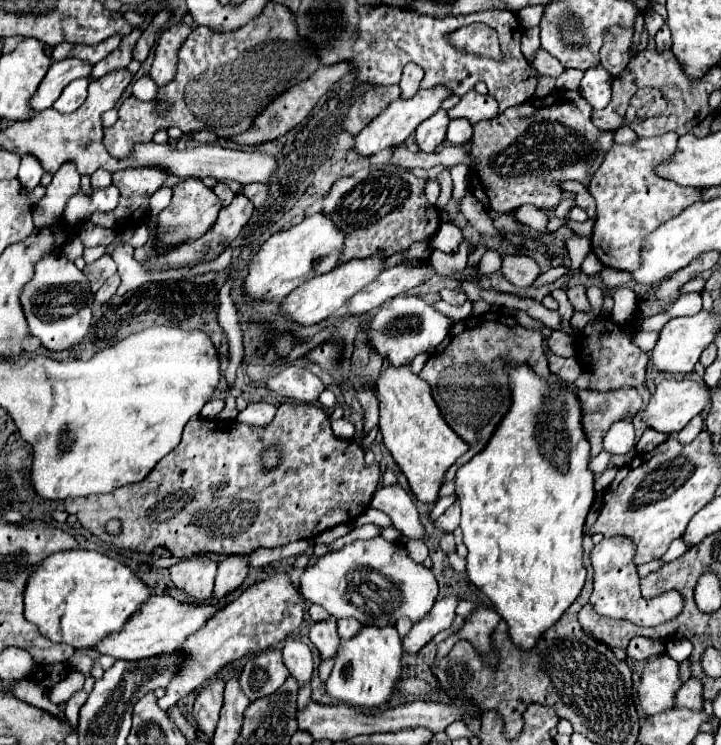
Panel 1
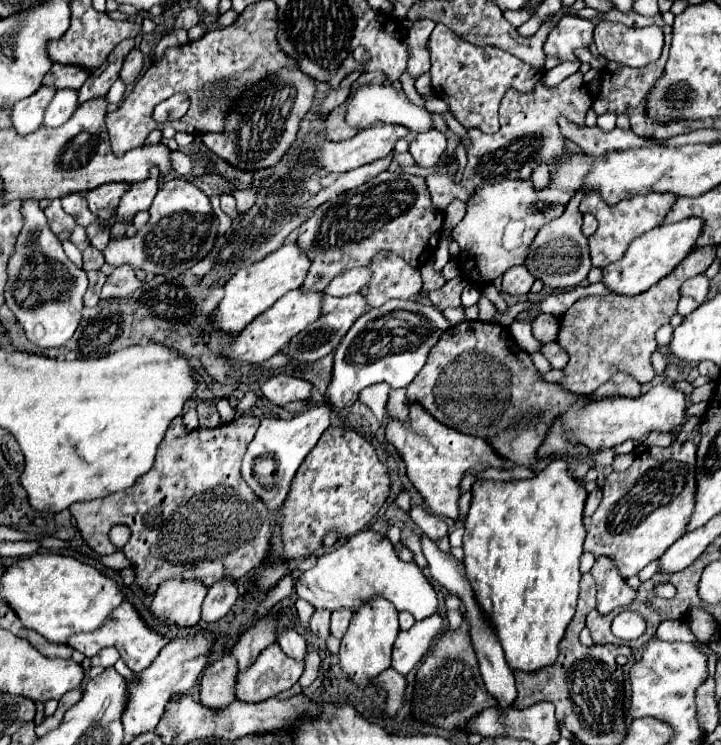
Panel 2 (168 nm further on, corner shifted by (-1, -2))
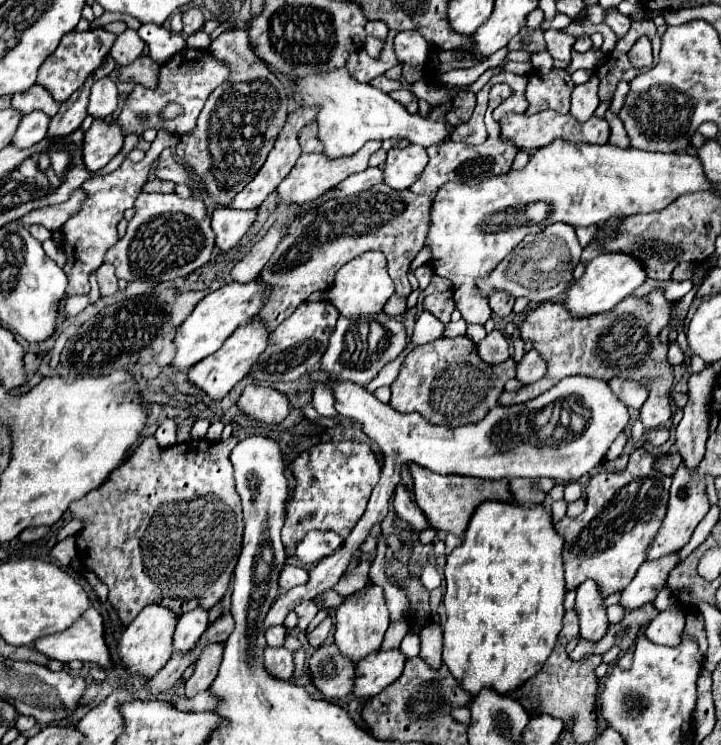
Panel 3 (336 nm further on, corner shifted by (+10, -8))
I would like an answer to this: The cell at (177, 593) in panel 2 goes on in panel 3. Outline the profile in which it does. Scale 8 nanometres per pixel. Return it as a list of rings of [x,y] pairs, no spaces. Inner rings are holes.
[[[150,604],[122,632],[122,636],[118,640],[118,656],[122,660],[122,666],[132,676],[152,678],[170,660],[170,656],[172,656],[172,634],[174,634],[176,620],[178,620],[178,616],[172,614],[168,608],[158,606],[158,604]]]

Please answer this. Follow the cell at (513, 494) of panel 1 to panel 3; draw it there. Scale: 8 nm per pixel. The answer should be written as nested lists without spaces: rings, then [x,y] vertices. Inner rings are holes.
[[[484,502],[476,508],[464,542],[448,556],[444,576],[444,650],[442,662],[460,686],[474,698],[482,688],[498,694],[518,690],[532,678],[550,656],[564,616],[564,566],[562,566],[562,536],[554,530],[550,512],[536,504],[522,508],[504,502]]]

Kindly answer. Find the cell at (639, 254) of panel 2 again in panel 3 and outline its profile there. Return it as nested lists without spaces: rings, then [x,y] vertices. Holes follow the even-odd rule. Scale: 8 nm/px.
[[[600,254],[596,256],[584,270],[582,278],[576,280],[566,292],[562,304],[566,310],[570,310],[572,318],[584,318],[600,312],[612,310],[622,298],[630,296],[642,282],[646,280],[644,268],[638,264],[638,260],[626,256],[626,254]]]

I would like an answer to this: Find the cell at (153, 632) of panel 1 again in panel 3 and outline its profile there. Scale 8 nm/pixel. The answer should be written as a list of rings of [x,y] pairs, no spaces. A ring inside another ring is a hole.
[[[88,608],[82,618],[78,618],[68,630],[50,634],[48,638],[38,638],[38,642],[34,642],[34,650],[48,656],[50,660],[60,660],[66,664],[72,660],[82,660],[98,664],[102,668],[110,666],[102,616],[96,608]]]

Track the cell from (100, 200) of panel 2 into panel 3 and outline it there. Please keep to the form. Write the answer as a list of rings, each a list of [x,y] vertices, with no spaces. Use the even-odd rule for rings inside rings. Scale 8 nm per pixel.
[[[74,190],[66,202],[54,204],[54,206],[44,206],[40,210],[32,210],[24,218],[20,218],[20,224],[22,226],[42,224],[48,230],[58,230],[68,220],[68,216],[72,216],[80,208],[84,196],[86,194],[82,190]]]

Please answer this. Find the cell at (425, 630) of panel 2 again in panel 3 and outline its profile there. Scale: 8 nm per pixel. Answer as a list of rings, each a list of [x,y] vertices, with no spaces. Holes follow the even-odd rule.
[[[380,650],[364,658],[364,662],[356,664],[356,682],[352,694],[360,700],[368,700],[386,686],[390,686],[396,678],[400,678],[404,670],[406,658],[400,650]]]

